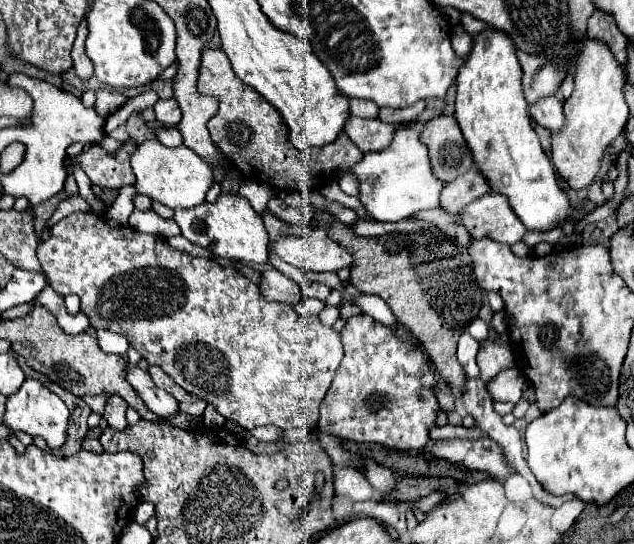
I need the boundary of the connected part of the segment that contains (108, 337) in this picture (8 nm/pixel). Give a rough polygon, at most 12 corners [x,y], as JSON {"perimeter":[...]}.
{"perimeter":[[91,330],[101,350],[125,356],[125,336],[111,330]]}

